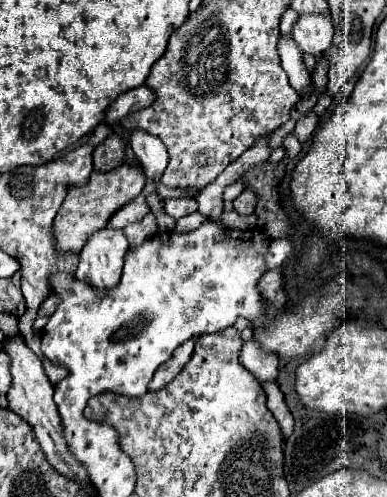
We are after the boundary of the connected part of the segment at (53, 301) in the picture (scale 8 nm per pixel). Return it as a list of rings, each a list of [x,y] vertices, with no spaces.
[[[49,295],[43,303],[41,303],[41,307],[39,307],[39,317],[43,317],[43,315],[53,315],[55,313],[55,307],[59,305],[59,297],[57,295]]]

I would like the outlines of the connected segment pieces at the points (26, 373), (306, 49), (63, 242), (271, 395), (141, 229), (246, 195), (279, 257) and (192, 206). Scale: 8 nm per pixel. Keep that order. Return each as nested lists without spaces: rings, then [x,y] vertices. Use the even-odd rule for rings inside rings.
[[[7,337],[3,351],[9,355],[11,359],[11,389],[7,391],[7,401],[9,401],[9,409],[15,411],[17,415],[21,415],[23,419],[27,419],[31,423],[31,427],[37,433],[37,439],[41,443],[43,453],[47,455],[49,463],[61,473],[67,475],[69,479],[75,481],[89,481],[87,471],[83,469],[83,465],[69,453],[67,443],[63,439],[63,429],[61,429],[61,419],[53,401],[53,385],[41,365],[41,359],[25,345],[25,341],[21,337]]]
[[[301,15],[293,25],[293,39],[303,53],[325,53],[333,41],[333,19],[331,15]]]
[[[121,165],[113,171],[107,173],[91,173],[91,179],[87,183],[87,187],[73,187],[57,217],[55,217],[55,247],[61,253],[79,253],[87,241],[89,235],[93,235],[97,229],[103,229],[107,225],[107,221],[111,219],[111,215],[121,209],[125,203],[129,203],[131,199],[135,199],[145,187],[145,175],[141,167],[133,167],[133,165]]]
[[[263,383],[263,389],[267,393],[267,407],[273,413],[273,417],[277,419],[277,423],[281,425],[283,437],[287,439],[291,435],[291,431],[293,431],[293,417],[291,417],[287,405],[285,405],[283,393],[279,391],[277,383]]]
[[[153,213],[147,215],[143,221],[133,223],[133,225],[129,225],[129,227],[125,229],[125,235],[127,235],[127,239],[129,239],[131,249],[135,249],[137,245],[141,245],[145,239],[153,237],[155,233],[157,233],[157,219],[155,219]]]
[[[245,189],[235,201],[235,211],[237,213],[243,213],[243,215],[249,215],[255,211],[255,205],[257,205],[257,193],[253,189]]]
[[[288,238],[274,239],[269,244],[265,262],[268,269],[273,269],[282,265],[293,255],[294,245]]]
[[[181,197],[181,199],[165,199],[165,211],[179,219],[179,217],[185,217],[193,211],[197,211],[197,201],[193,197]]]

